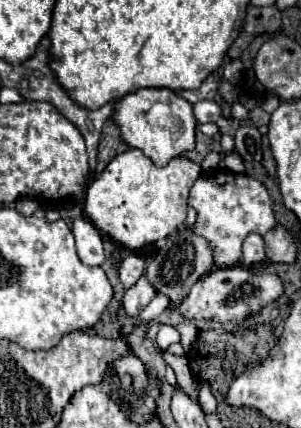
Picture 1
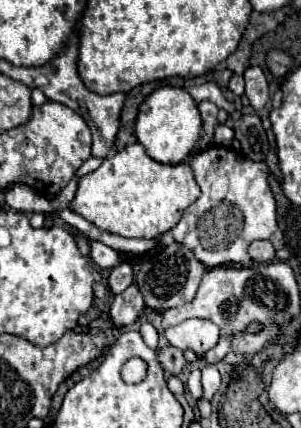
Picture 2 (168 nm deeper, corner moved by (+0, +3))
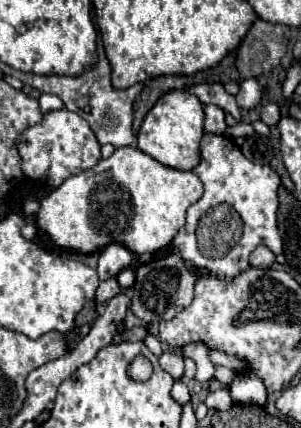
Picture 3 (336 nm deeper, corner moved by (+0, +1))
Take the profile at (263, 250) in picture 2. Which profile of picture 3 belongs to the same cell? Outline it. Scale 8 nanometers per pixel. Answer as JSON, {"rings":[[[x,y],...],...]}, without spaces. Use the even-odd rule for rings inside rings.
{"rings":[[[258,246],[258,248],[250,254],[250,266],[270,268],[272,264],[274,264],[274,254],[272,254],[266,246]]]}

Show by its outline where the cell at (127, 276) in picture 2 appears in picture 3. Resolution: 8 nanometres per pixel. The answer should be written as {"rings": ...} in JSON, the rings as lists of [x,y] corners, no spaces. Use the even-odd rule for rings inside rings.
{"rings":[[[116,278],[102,280],[102,282],[100,282],[100,286],[96,288],[96,302],[106,304],[106,302],[108,302],[110,298],[114,298],[118,292],[120,292],[120,286],[118,286]]]}

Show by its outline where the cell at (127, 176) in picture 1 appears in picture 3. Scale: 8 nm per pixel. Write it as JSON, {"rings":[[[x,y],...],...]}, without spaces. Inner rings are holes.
{"rings":[[[118,148],[94,168],[68,178],[38,202],[36,226],[64,250],[94,254],[108,244],[122,244],[134,254],[168,246],[186,222],[186,210],[200,200],[202,182],[194,172],[162,166],[138,148]]]}

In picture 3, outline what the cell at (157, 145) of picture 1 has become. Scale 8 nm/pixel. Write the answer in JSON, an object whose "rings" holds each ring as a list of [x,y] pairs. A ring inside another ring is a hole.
{"rings":[[[172,90],[164,94],[144,118],[138,132],[138,148],[168,168],[192,170],[200,162],[202,134],[204,134],[204,108],[200,100],[190,92]]]}

